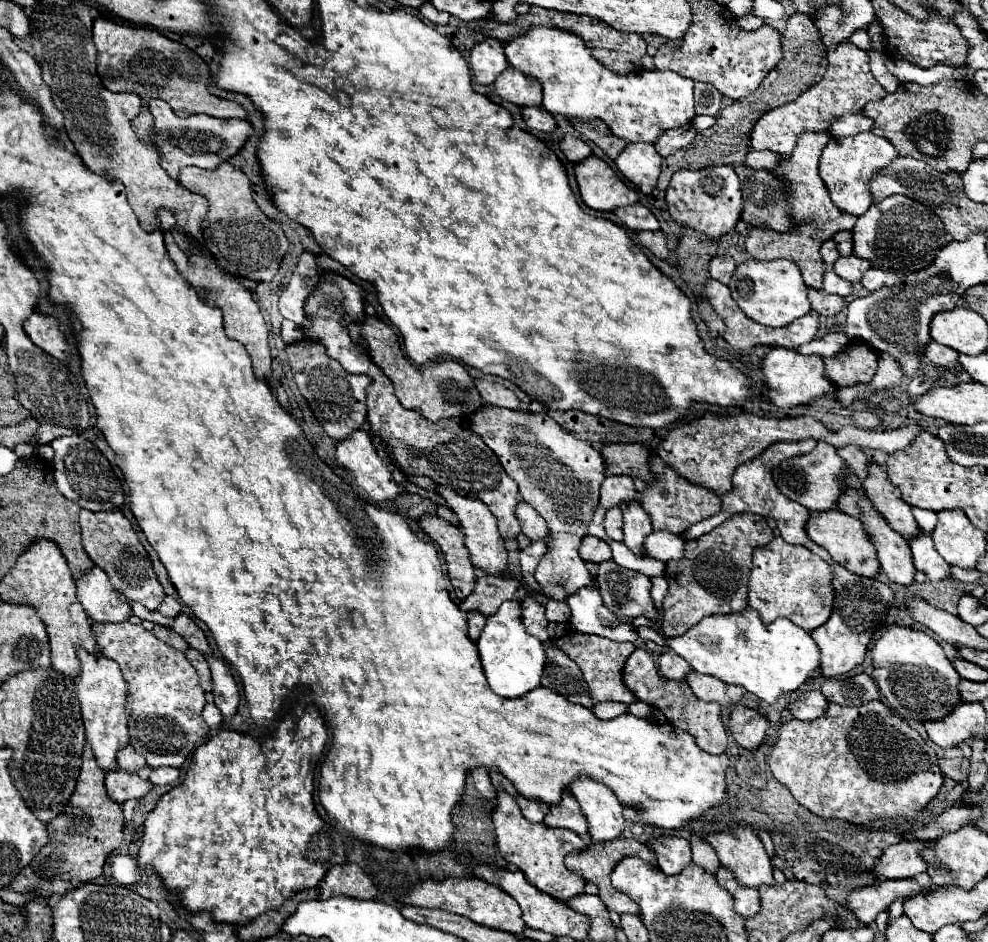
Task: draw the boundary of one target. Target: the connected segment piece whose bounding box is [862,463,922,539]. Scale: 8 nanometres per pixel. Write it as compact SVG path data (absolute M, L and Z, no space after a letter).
M870 463L868 475L862 485L868 499L878 507L878 511L884 515L894 531L898 531L906 539L922 533L916 525L916 519L912 517L912 509L900 499L900 489L896 489L896 485L888 481L884 467Z

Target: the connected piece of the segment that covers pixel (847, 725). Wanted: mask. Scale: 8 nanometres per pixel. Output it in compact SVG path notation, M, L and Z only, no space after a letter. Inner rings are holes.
M870 701L870 703L864 703L860 707L840 707L836 703L830 703L824 717L820 717L820 719L812 719L812 721L792 719L792 721L786 721L780 729L778 743L774 745L774 749L768 757L768 765L770 765L770 771L776 777L776 781L780 781L784 787L788 787L790 793L794 795L794 799L800 805L804 805L806 809L810 809L812 813L816 813L820 817L834 817L834 819L842 819L842 821L850 821L850 823L870 823L874 819L890 819L890 817L896 817L896 815L914 817L922 807L928 805L930 799L936 797L936 793L940 791L942 781L944 781L942 771L936 763L934 749L930 745L926 745L924 739L918 735L918 731L914 731L902 717L898 717L884 701Z

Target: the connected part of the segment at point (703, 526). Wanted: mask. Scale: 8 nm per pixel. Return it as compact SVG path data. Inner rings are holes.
M813 439L788 442L779 441L776 445L770 445L760 457L756 457L756 459L752 459L752 461L740 465L740 467L736 469L734 477L732 477L732 483L734 483L732 491L728 491L728 493L722 497L722 511L720 511L718 515L712 515L712 517L708 517L708 519L704 519L704 521L692 525L682 537L684 537L684 539L702 537L702 535L710 533L714 527L718 527L720 523L724 523L728 517L732 517L732 515L736 515L736 513L742 513L742 511L750 511L750 513L758 513L758 515L762 515L762 517L772 517L772 519L778 523L778 529L780 529L780 535L782 535L784 541L788 541L788 543L792 543L792 545L802 545L802 547L806 547L806 549L810 549L812 553L816 553L818 557L822 557L824 561L832 561L830 555L828 555L828 551L822 549L820 545L816 545L814 541L810 541L808 535L806 535L806 529L804 529L804 527L806 527L806 521L808 521L808 509L804 509L800 503L794 503L794 501L788 499L788 497L784 497L784 495L778 491L778 487L774 485L772 473L770 473L774 465L778 465L778 463L784 461L784 459L794 457L794 455L786 455L786 453L806 455L808 451L812 451L812 449L816 447L816 444L817 442Z

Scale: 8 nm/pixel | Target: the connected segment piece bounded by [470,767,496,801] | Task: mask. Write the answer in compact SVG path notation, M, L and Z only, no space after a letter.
M484 767L472 769L472 771L470 771L470 775L472 775L472 781L474 781L476 789L478 789L478 791L480 791L480 793L482 793L486 799L494 801L494 799L496 799L496 789L492 787L492 783L490 783L490 777L488 777L486 769L484 769Z

